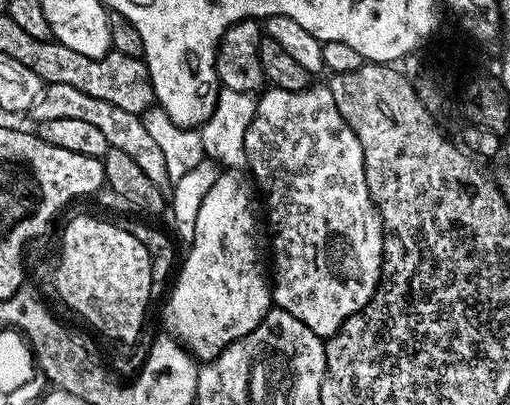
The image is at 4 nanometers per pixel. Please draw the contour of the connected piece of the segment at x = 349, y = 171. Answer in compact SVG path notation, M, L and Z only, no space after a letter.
M312 84L309 85L307 90L277 90L275 88L268 88L256 98L256 111L254 112L253 119L250 120L249 127L246 129L245 152L245 160L247 162L246 166L250 171L251 177L254 179L255 185L258 187L259 193L262 195L263 209L264 206L266 209L268 209L268 222L266 218L266 230L267 233L268 230L270 233L272 233L272 258L270 254L270 262L271 265L272 262L274 265L276 265L276 278L274 274L274 281L270 286L270 293L272 295L273 303L275 303L279 309L290 312L290 316L294 316L298 320L302 320L302 324L306 324L306 328L310 328L310 332L314 332L320 338L325 340L333 338L333 336L342 328L342 324L345 322L345 320L347 320L350 316L357 314L357 312L360 311L360 309L362 309L364 305L372 299L374 292L376 291L376 285L380 282L380 269L384 263L384 225L380 222L380 214L378 211L376 211L376 206L372 202L370 192L366 188L366 172L364 171L362 144L358 140L358 136L354 136L354 132L350 128L350 124L346 124L346 120L342 120L342 112L338 112L338 104L334 104L334 96L328 91L327 85L320 84L320 86L316 86L316 84Z

